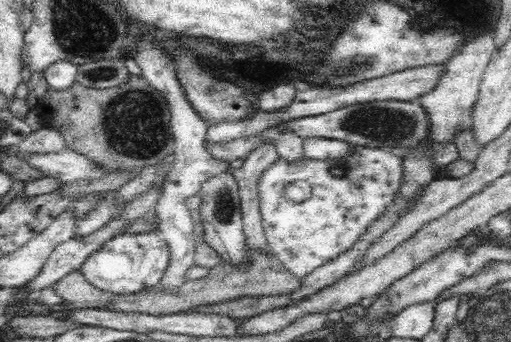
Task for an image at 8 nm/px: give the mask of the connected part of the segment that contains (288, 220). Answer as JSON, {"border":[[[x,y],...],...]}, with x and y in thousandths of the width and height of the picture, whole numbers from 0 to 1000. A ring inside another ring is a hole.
{"border":[[[687,427],[687,450],[659,468],[605,468],[566,480],[544,462],[505,532],[507,614],[513,664],[532,737],[583,813],[613,795],[691,713],[712,667],[769,585],[787,512],[787,462],[744,433]]]}

